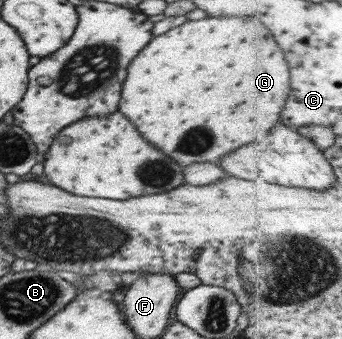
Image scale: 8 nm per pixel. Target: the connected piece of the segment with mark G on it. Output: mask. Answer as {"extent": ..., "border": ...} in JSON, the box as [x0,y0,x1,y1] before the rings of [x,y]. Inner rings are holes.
{"extent":[118,18,290,166],"border":[[[202,18],[202,20],[194,20],[194,22],[190,20],[170,28],[162,36],[151,37],[148,44],[138,52],[138,56],[126,68],[126,80],[122,82],[118,112],[122,112],[134,124],[134,128],[146,142],[150,142],[154,148],[158,148],[176,164],[188,166],[194,162],[218,162],[222,156],[226,156],[228,152],[248,142],[254,142],[254,140],[262,142],[270,134],[270,130],[280,122],[280,112],[284,110],[288,96],[290,96],[290,68],[288,68],[286,56],[278,46],[278,42],[274,40],[274,36],[262,24],[262,20],[260,24],[252,24],[252,20],[240,20],[240,18]]]}

